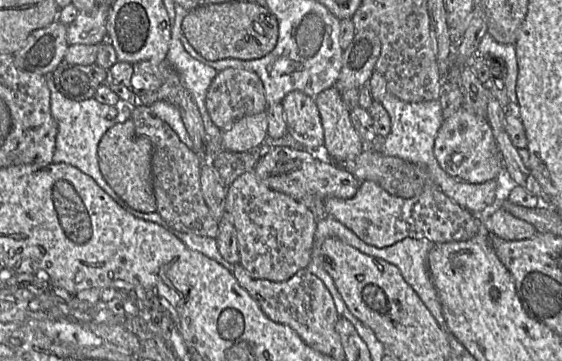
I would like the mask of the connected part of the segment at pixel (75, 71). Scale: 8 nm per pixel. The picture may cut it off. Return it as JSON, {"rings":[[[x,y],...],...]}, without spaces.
{"rings":[[[62,61],[50,77],[56,89],[66,98],[83,101],[94,98],[97,88],[108,78],[108,71],[96,63],[79,65]]]}

